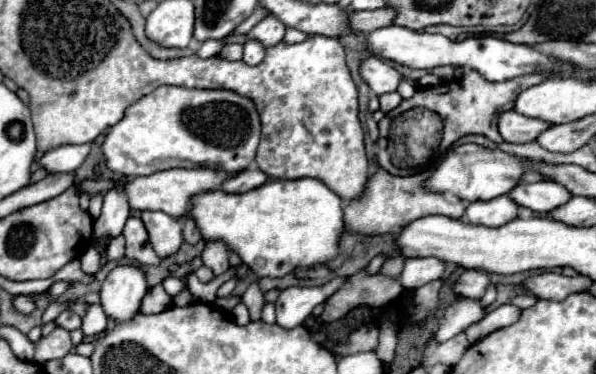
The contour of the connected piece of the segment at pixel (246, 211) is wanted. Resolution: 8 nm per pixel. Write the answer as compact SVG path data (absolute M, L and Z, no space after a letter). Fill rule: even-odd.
M318 178L274 180L244 194L228 194L222 188L206 190L190 198L190 210L178 220L192 218L206 242L222 242L236 252L254 272L256 280L242 294L250 310L250 320L258 320L264 298L258 280L264 276L280 278L298 266L314 266L338 254L342 234L342 200Z

